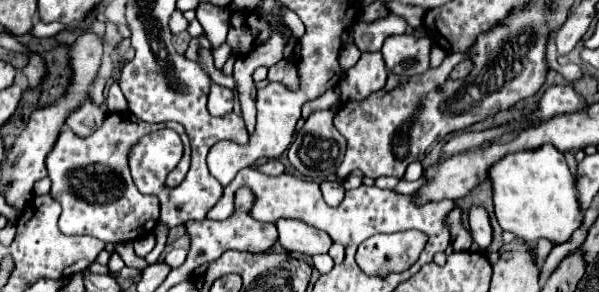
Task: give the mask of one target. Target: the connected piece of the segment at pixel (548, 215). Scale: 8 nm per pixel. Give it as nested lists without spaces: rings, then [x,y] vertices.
[[[545,144],[533,152],[507,154],[491,166],[489,178],[493,180],[493,202],[499,226],[521,240],[535,242],[547,238],[557,246],[569,242],[573,232],[581,228],[583,210],[575,188],[575,176],[565,156],[553,144]]]

